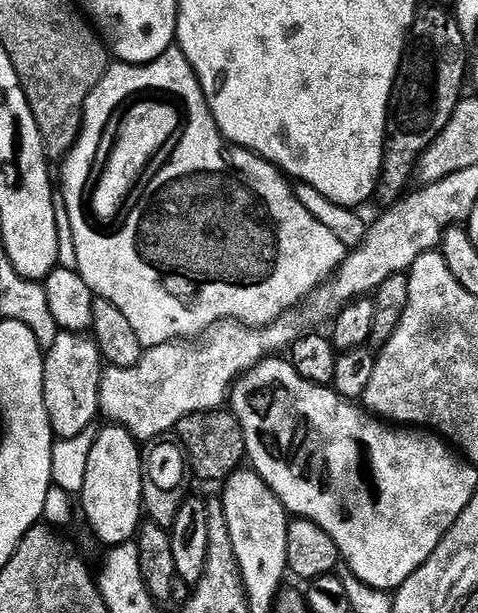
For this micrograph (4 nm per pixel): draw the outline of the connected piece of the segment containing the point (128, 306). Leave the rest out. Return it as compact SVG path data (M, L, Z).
M180 47L169 48L166 53L159 55L159 59L146 65L110 64L101 82L85 101L84 110L85 121L81 125L77 146L64 158L65 170L61 173L61 185L65 188L63 213L69 216L73 253L77 256L75 269L94 295L102 301L115 303L115 307L127 315L127 323L135 327L135 335L139 335L142 346L196 339L212 329L218 321L239 321L254 327L271 325L274 321L280 321L286 313L296 310L314 289L320 289L342 268L347 257L345 244L331 231L327 231L327 227L323 227L323 223L319 223L319 219L315 219L315 215L311 215L303 203L299 203L290 178L259 154L226 141L209 110L203 87Z

